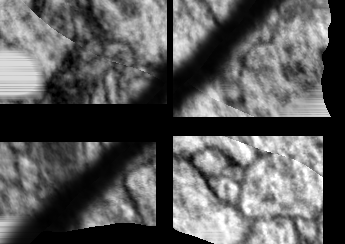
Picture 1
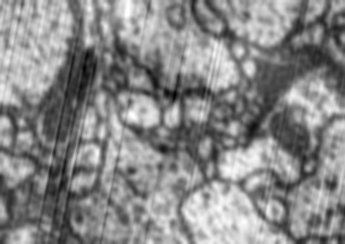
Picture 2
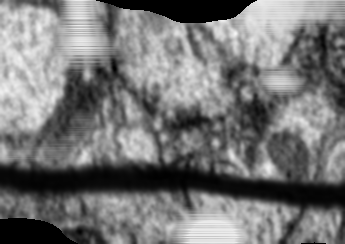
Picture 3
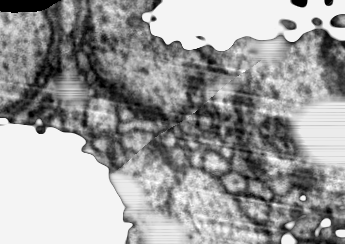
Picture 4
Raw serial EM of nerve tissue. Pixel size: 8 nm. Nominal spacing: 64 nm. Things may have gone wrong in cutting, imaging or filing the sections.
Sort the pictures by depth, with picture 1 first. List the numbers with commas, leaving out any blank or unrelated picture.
1, 2, 3, 4

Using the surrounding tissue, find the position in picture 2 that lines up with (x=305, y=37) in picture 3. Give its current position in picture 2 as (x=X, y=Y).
(x=306, y=14)

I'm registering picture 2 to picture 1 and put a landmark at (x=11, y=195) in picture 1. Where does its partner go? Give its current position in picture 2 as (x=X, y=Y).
(x=1, y=164)

